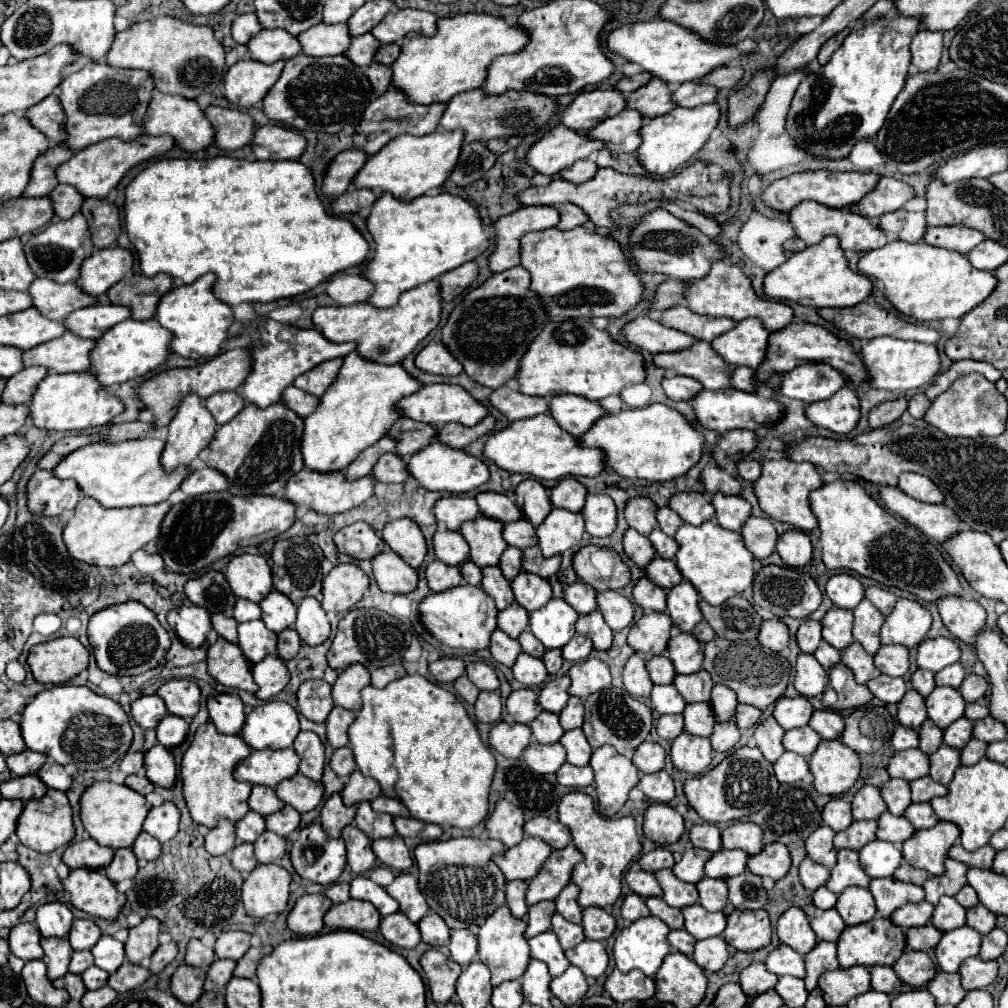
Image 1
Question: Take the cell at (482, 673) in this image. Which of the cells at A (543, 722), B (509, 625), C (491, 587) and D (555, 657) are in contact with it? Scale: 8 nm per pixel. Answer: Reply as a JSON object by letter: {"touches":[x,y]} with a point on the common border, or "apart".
{"A":"apart","B":"apart","C":"apart","D":"apart"}

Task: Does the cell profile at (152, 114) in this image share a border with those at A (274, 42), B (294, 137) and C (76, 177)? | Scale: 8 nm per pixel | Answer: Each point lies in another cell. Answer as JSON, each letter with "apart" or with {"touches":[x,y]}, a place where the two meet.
{"A":"apart","B":"apart","C":{"touches":[163,135]}}

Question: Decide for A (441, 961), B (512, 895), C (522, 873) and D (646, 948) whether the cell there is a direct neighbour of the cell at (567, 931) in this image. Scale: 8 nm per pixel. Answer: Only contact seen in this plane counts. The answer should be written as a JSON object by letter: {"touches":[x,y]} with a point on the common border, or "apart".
{"A":"apart","B":"apart","C":"apart","D":"apart"}

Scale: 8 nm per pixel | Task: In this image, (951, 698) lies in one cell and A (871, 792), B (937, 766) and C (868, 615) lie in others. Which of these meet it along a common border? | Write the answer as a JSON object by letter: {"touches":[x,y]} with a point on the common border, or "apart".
{"A":"apart","B":"apart","C":"apart"}

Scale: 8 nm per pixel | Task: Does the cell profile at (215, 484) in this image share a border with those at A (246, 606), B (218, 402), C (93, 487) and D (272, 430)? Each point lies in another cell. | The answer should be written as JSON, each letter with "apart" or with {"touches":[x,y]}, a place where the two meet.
{"A":"apart","B":"apart","C":{"touches":[184,477]},"D":{"touches":[219,472]}}

